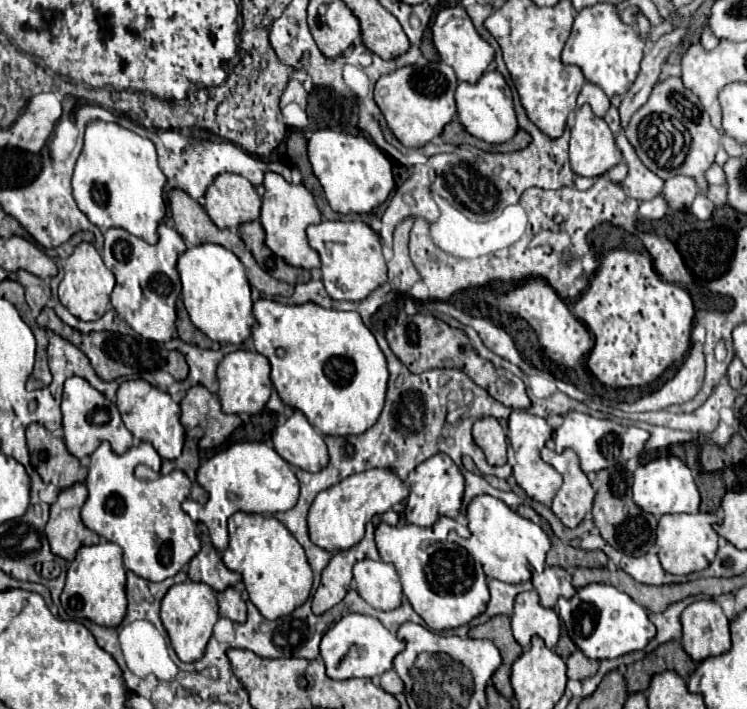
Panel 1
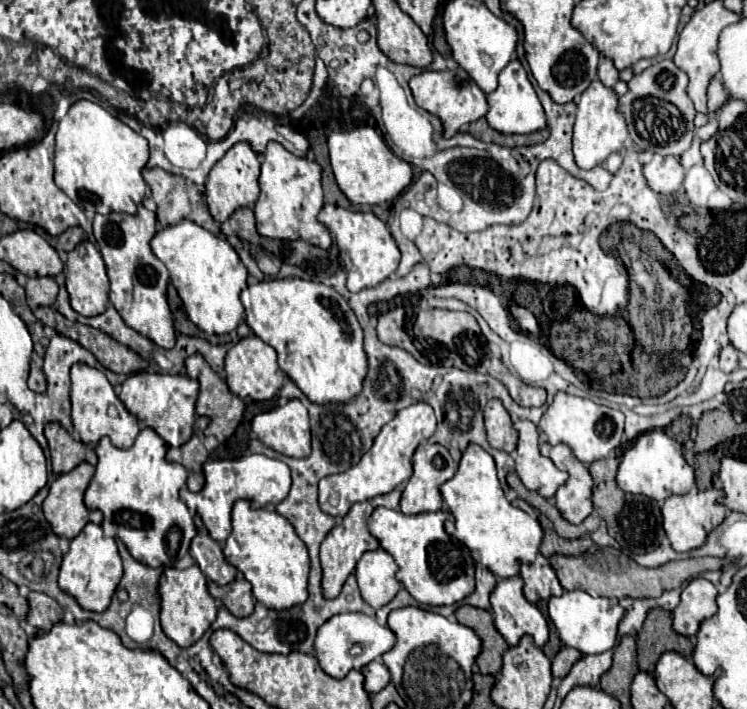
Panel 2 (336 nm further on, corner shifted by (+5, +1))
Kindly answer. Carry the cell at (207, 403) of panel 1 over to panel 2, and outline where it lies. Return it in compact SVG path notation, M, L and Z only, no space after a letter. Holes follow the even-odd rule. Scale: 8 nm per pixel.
M189 356L185 360L185 366L187 376L197 378L201 384L197 414L211 418L205 434L215 436L219 442L225 442L243 418L243 400L231 394L225 380L211 370L203 356Z

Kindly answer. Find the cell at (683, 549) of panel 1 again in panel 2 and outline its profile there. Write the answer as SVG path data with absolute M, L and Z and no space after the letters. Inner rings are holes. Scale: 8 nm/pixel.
M707 488L707 490L697 490L697 492L687 492L687 494L677 494L677 496L669 496L663 504L663 528L667 532L667 538L671 542L671 546L677 552L689 552L697 546L701 546L707 538L707 534L717 528L723 518L727 508L721 504L723 498L723 490L721 488Z

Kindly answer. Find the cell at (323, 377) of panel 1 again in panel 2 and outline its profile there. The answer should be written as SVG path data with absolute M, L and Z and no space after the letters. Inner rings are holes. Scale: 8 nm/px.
M275 278L249 286L240 299L249 328L277 350L281 370L311 402L347 402L361 392L367 374L363 330L347 300L331 286L303 278Z

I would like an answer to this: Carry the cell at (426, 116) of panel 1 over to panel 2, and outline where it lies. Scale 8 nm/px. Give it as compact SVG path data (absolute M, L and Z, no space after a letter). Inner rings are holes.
M463 68L445 70L445 72L425 70L417 76L413 76L409 86L411 86L417 106L441 118L443 128L445 128L445 138L451 138L453 134L457 134L465 124L483 118L485 112L489 110L485 92L475 84L475 80Z

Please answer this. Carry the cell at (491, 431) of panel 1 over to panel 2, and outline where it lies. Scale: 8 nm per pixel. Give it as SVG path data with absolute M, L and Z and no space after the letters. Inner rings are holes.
M497 398L489 400L483 414L485 414L485 428L487 428L489 444L497 450L513 452L517 446L517 432L501 400Z

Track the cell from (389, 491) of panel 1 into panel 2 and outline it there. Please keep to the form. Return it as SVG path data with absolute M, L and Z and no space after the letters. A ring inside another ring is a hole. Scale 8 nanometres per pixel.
M425 402L411 404L411 406L403 408L401 412L397 412L397 416L381 428L373 446L369 448L369 452L365 452L365 456L359 460L359 464L351 466L349 470L345 470L341 474L325 476L319 482L319 506L321 506L321 510L335 516L335 518L341 518L349 512L349 508L355 502L363 502L363 500L387 494L393 488L407 482L409 476L413 474L411 456L413 456L415 448L423 440L429 440L433 436L435 428L437 428L437 422L435 422L433 408Z

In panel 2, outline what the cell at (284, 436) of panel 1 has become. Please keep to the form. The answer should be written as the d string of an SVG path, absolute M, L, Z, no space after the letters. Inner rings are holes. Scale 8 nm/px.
M289 400L277 410L257 414L251 428L267 448L279 454L291 458L305 458L311 454L309 416L299 400Z

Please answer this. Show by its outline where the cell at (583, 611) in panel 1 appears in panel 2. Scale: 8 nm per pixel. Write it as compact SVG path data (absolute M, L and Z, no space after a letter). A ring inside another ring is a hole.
M571 590L563 592L563 596L559 598L549 598L549 618L553 620L559 638L567 646L577 648L581 654L601 654L605 650L611 650L617 640L617 626L623 614L625 610L619 604L613 604L609 598L603 596L591 596L583 590Z

